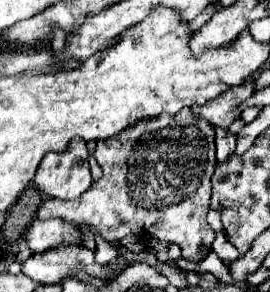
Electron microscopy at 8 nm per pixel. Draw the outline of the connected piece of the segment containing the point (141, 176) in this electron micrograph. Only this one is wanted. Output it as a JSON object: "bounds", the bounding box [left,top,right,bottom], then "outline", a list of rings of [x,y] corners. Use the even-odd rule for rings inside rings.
{"bounds":[36,108,216,262],"outline":[[[184,108],[174,116],[140,120],[140,124],[124,128],[118,136],[112,136],[110,140],[98,140],[94,158],[104,170],[102,180],[92,184],[92,188],[76,200],[46,200],[40,206],[36,218],[62,218],[72,224],[92,224],[94,230],[98,230],[100,236],[108,242],[122,240],[124,236],[174,242],[182,248],[182,258],[198,262],[198,252],[202,244],[212,244],[216,236],[206,222],[206,212],[210,206],[210,178],[216,168],[214,128],[206,120],[194,116],[190,108]]]}

